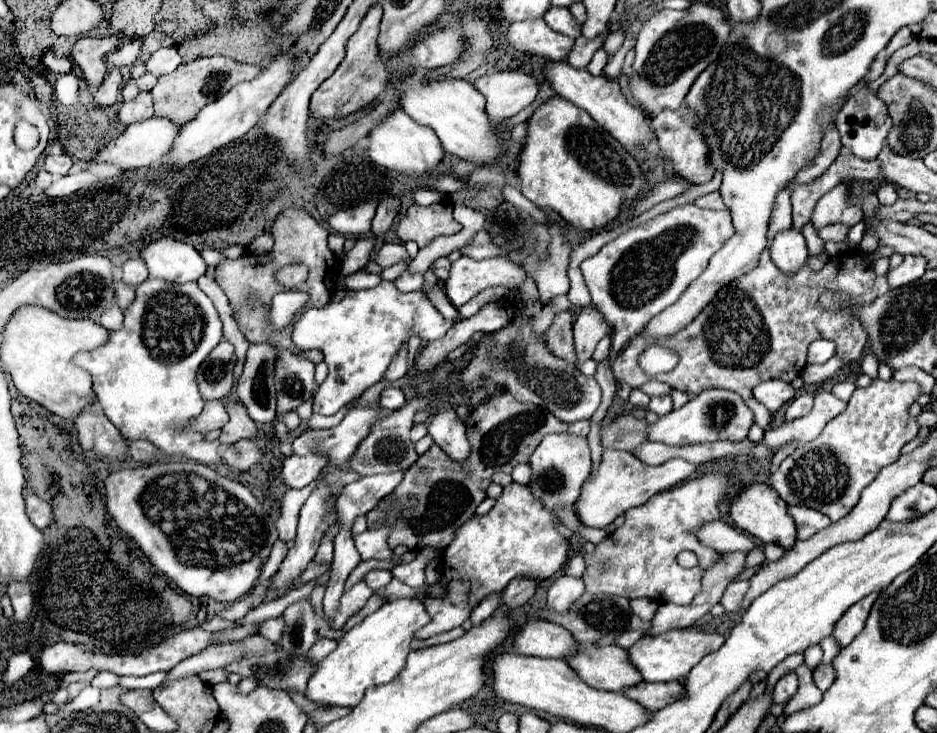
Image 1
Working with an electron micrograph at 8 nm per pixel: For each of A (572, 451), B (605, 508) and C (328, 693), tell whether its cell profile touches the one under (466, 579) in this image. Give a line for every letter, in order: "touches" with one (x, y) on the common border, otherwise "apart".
A: touches (544, 503)
B: apart
C: touches (427, 613)

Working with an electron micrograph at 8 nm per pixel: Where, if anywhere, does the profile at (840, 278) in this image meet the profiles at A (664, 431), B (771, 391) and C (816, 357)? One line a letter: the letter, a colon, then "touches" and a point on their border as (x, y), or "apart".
A: touches (731, 391)
B: touches (761, 382)
C: touches (818, 339)

